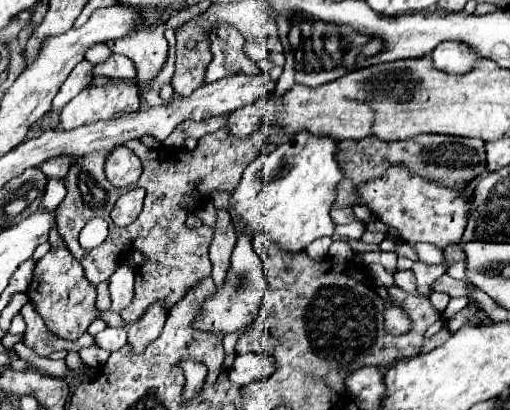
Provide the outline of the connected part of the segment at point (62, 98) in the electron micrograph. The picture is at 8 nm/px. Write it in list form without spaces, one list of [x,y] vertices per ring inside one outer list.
[[[83,60],[81,64],[75,66],[75,70],[69,74],[67,82],[59,88],[59,94],[55,96],[55,102],[53,102],[53,110],[61,110],[79,90],[89,86],[91,80],[93,80],[93,64]]]

